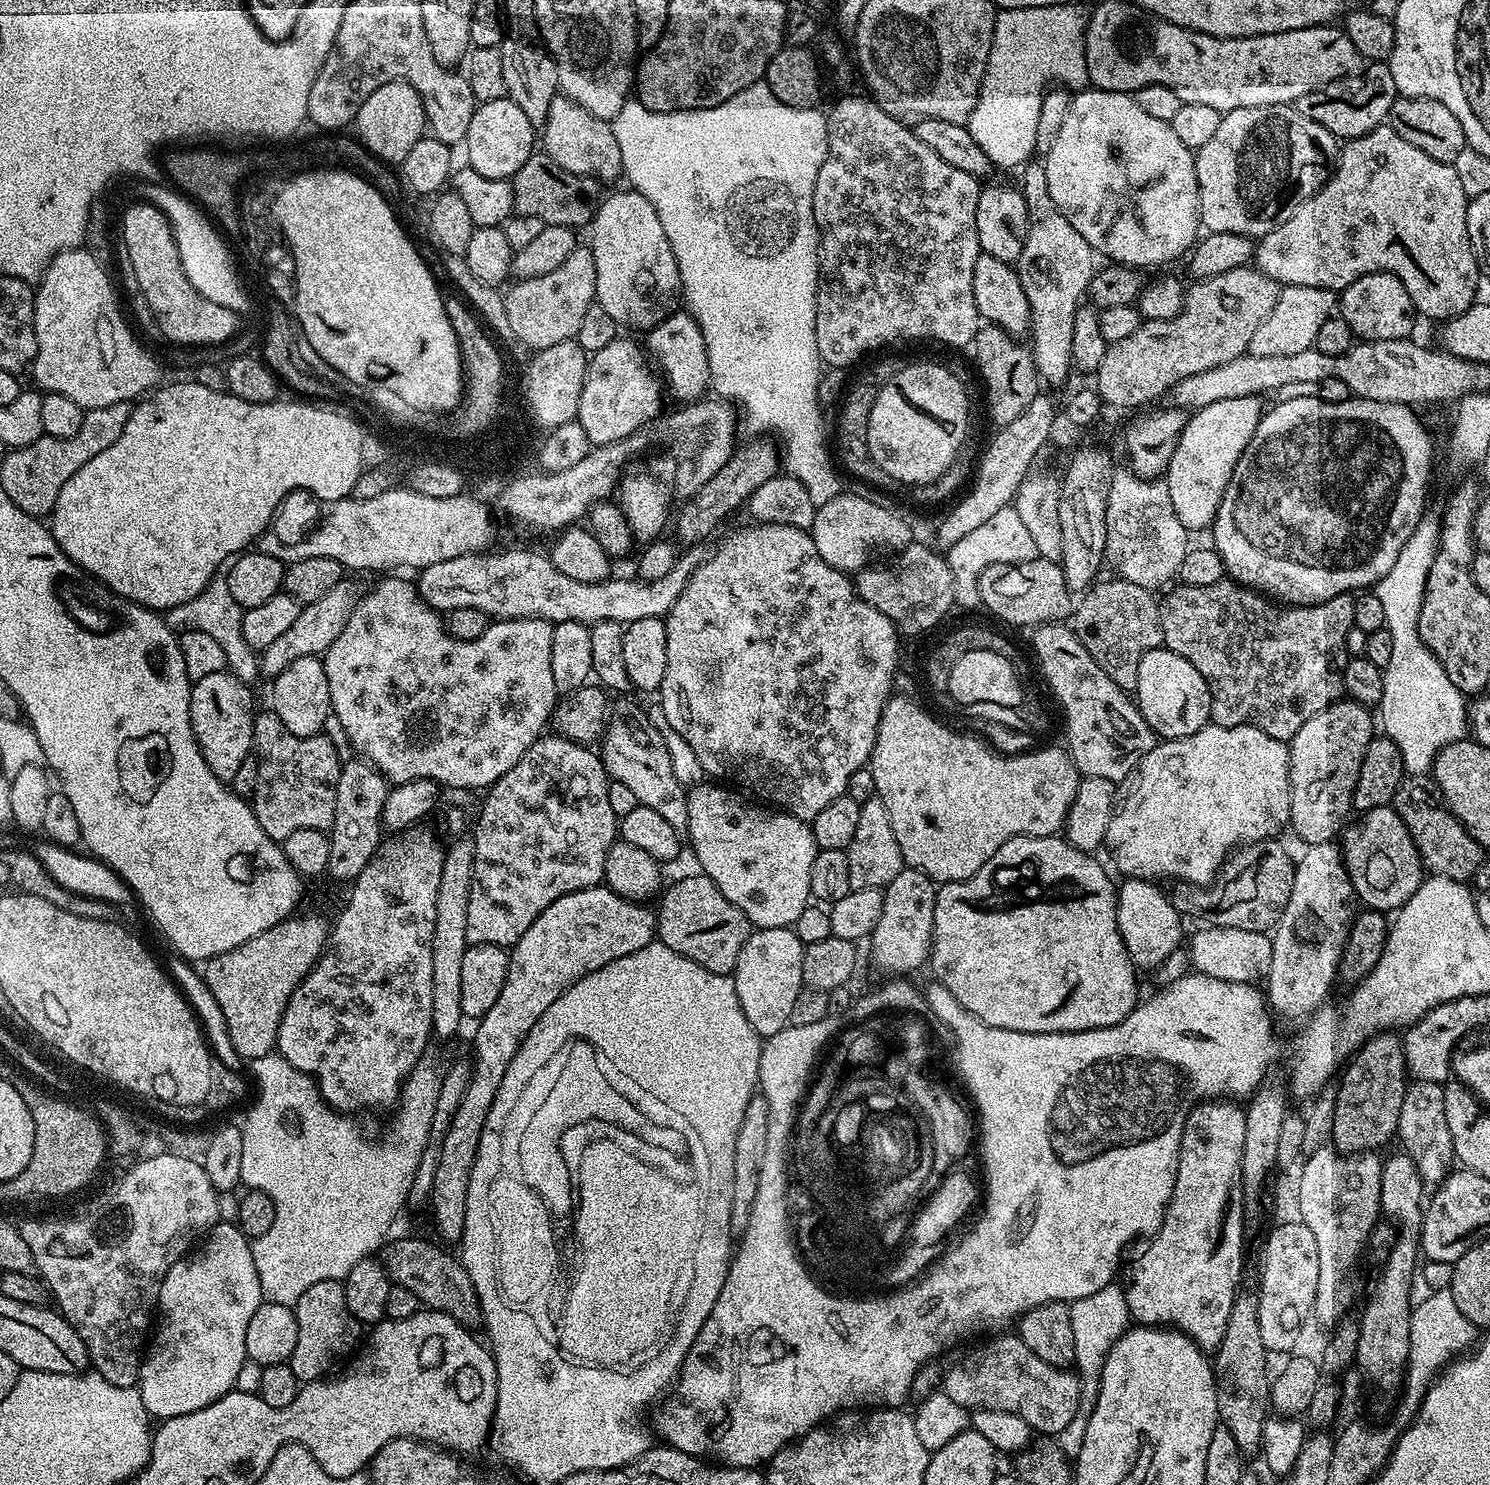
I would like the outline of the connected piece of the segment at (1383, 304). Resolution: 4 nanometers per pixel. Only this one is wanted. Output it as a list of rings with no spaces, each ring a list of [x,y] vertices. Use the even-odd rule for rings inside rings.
[[[1389,272],[1366,274],[1358,278],[1358,282],[1343,288],[1338,296],[1338,312],[1349,324],[1353,337],[1361,341],[1402,340],[1413,335],[1414,309],[1410,294],[1406,294],[1406,286],[1402,286],[1402,282]]]

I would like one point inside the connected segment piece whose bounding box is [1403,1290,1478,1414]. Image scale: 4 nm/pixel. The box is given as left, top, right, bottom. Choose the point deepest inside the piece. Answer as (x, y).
(1439, 1332)

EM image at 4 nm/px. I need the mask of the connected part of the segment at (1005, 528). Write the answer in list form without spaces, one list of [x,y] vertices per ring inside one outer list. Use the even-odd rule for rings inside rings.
[[[1009,506],[998,510],[987,522],[982,522],[972,533],[966,534],[962,542],[954,542],[952,548],[947,549],[946,559],[950,570],[954,574],[956,587],[956,604],[964,610],[970,610],[974,603],[974,594],[978,590],[980,575],[986,566],[995,564],[1021,564],[1027,560],[1037,559],[1034,538],[1026,531],[1022,518],[1018,518],[1015,507]]]

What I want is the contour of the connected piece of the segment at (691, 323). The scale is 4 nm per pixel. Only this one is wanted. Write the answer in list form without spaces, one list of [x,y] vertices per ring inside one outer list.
[[[673,311],[672,315],[666,317],[662,323],[650,329],[647,336],[647,355],[651,363],[662,373],[667,395],[669,392],[674,399],[680,400],[676,402],[700,400],[709,391],[712,375],[710,374],[710,362],[706,358],[706,342],[702,338],[702,330],[696,319],[687,311]]]

